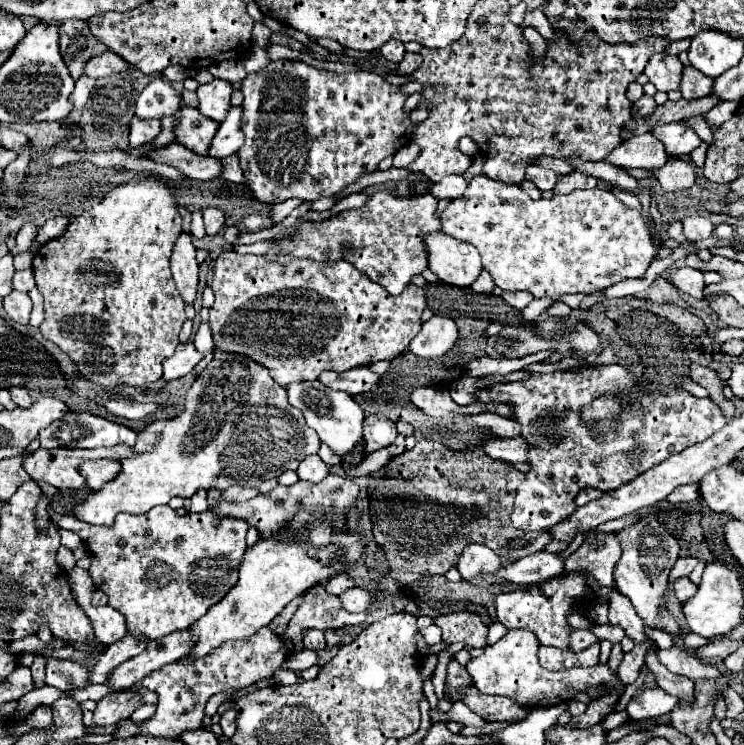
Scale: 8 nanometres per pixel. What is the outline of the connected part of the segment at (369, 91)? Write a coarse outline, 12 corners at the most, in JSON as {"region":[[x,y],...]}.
{"region":[[278,60],[242,80],[246,188],[332,196],[412,142],[408,94]]}

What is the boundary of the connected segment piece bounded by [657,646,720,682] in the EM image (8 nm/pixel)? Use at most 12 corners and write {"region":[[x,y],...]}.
{"region":[[677,646],[658,650],[658,659],[672,673],[696,682],[718,678],[716,666]]}

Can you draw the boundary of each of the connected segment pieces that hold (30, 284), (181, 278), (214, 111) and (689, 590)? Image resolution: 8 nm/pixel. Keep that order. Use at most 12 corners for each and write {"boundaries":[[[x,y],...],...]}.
{"boundaries":[[[32,270],[14,274],[14,290],[30,292],[34,288]],[[180,234],[170,258],[176,288],[194,304],[198,286],[196,248]],[[232,84],[198,86],[198,110],[216,122],[230,110]],[[678,578],[672,584],[678,602],[686,602],[696,594],[696,584],[688,578]]]}

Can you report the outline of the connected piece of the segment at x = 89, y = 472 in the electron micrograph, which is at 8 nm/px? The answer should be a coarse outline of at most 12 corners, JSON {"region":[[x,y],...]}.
{"region":[[106,458],[82,462],[78,470],[86,486],[98,490],[120,472]]}

